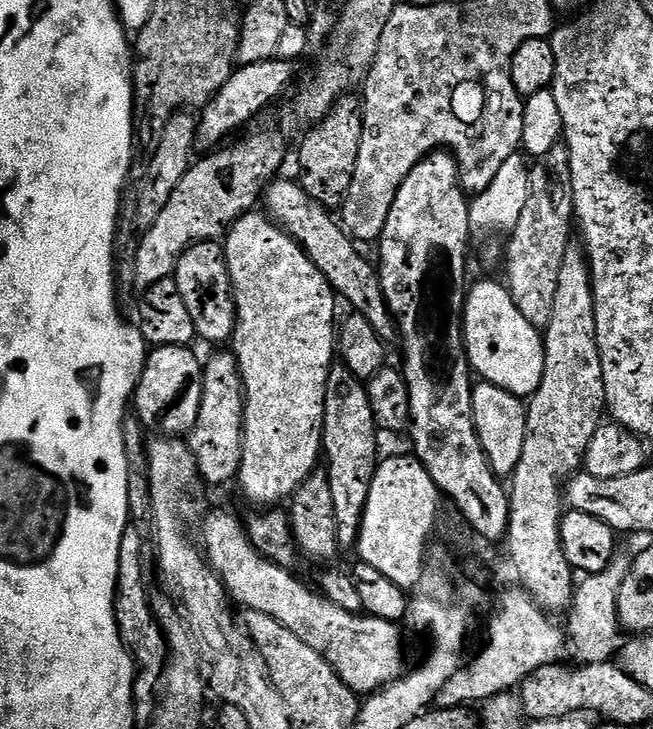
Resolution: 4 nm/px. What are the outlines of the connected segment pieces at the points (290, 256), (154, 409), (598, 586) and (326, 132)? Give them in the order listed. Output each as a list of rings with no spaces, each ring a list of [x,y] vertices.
[[[263,211],[245,212],[237,218],[222,243],[236,302],[236,328],[230,347],[236,351],[234,364],[240,370],[244,401],[244,449],[238,485],[250,503],[280,506],[284,499],[285,503],[296,495],[322,460],[326,378],[338,352],[338,296],[296,239]]]
[[[188,346],[153,347],[136,381],[134,415],[157,437],[187,437],[194,422],[198,422],[198,410],[204,397],[204,364],[192,350]]]
[[[617,554],[613,556],[610,566],[606,566],[606,570],[585,575],[575,585],[570,611],[567,613],[568,624],[566,623],[566,656],[573,660],[573,665],[609,663],[616,647],[621,647],[622,627],[616,599],[618,590],[622,590],[622,578],[626,578],[626,570],[630,570],[631,565],[631,555]]]
[[[345,94],[332,105],[323,120],[311,125],[300,144],[300,187],[323,208],[336,210],[343,205],[354,178],[354,166],[358,162],[358,146],[362,146],[364,113],[359,99]]]

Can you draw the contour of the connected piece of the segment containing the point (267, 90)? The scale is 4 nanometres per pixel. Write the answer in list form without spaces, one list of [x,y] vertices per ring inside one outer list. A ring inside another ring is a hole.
[[[279,58],[254,62],[252,65],[240,64],[232,76],[211,101],[205,105],[198,116],[196,143],[204,150],[212,150],[223,145],[231,132],[248,124],[271,100],[276,100],[284,92],[284,87],[292,80],[293,61]]]

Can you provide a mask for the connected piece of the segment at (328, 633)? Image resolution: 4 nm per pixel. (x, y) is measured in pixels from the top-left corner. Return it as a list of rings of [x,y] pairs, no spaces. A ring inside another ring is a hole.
[[[228,512],[210,513],[204,520],[202,551],[208,567],[216,571],[237,605],[270,614],[270,618],[298,634],[302,642],[313,645],[358,696],[380,691],[403,675],[404,660],[396,650],[402,636],[395,621],[346,611],[327,598],[316,597],[302,581],[291,576],[289,569],[268,560],[253,546],[244,520]],[[359,648],[363,648],[362,662],[358,660]]]

